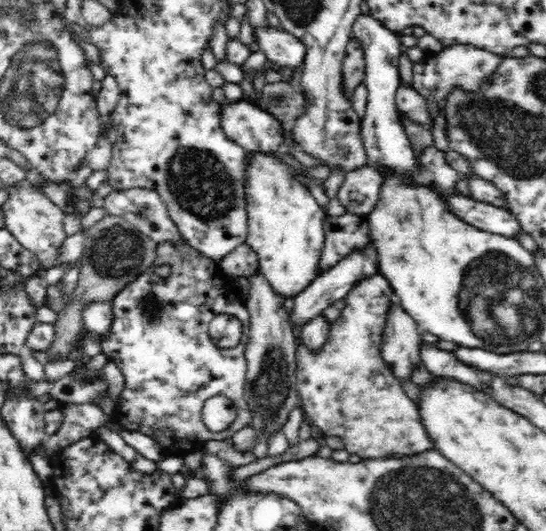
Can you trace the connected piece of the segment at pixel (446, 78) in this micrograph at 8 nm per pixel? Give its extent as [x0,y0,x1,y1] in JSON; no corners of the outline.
[413,44,501,111]

